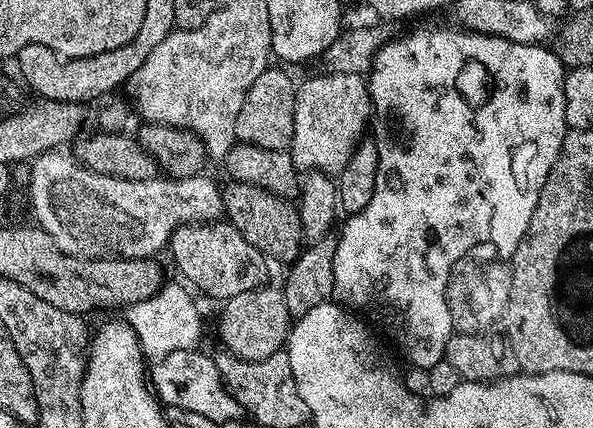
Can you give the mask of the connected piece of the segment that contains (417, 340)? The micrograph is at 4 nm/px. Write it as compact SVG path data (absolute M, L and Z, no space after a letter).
M458 25L419 26L408 34L392 37L390 42L380 46L371 68L366 75L367 87L371 93L370 133L377 148L377 184L373 188L373 198L361 212L346 219L343 231L337 234L337 252L333 256L333 298L340 306L362 316L376 331L380 330L405 357L412 367L430 370L438 361L445 358L447 345L453 333L453 315L447 303L447 281L456 265L478 242L491 242L498 257L510 260L517 252L529 220L537 208L541 188L547 182L549 172L563 147L563 138L567 135L565 124L565 92L563 75L565 67L556 56L554 49L543 44L513 44L504 38L475 34Z

